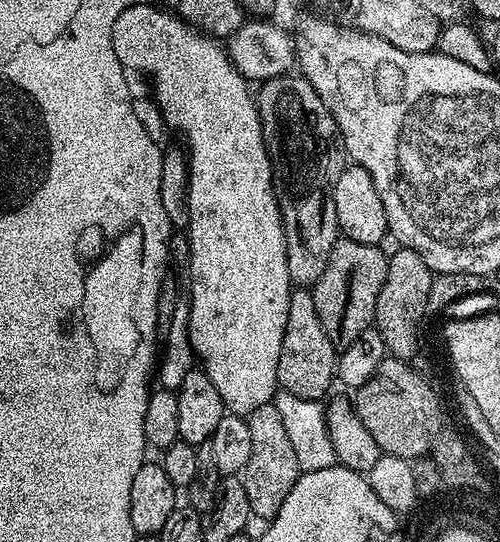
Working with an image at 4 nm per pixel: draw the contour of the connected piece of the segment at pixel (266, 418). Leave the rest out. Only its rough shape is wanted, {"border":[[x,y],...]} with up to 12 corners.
{"border":[[275,402],[246,416],[250,509],[270,521],[302,472]]}

